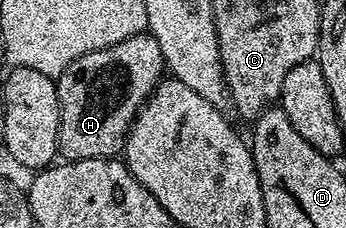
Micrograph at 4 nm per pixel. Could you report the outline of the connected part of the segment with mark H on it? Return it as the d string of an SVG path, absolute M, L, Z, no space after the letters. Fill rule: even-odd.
M135 34L110 48L78 56L55 79L60 105L59 153L77 162L91 158L116 158L123 151L128 130L144 102L165 77L162 48L151 34Z

